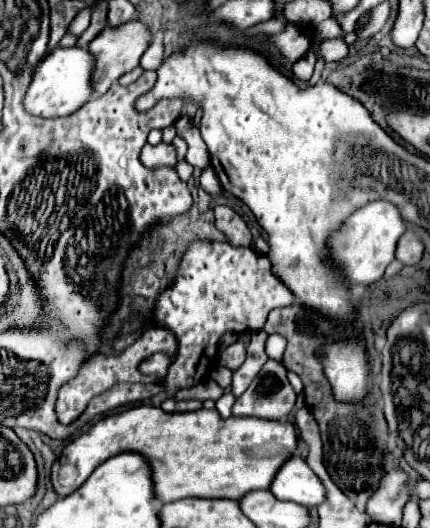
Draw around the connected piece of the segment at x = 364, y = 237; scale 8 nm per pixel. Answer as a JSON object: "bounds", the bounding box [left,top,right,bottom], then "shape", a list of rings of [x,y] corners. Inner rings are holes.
{"bounds":[329,200,407,286],"shape":[[[385,200],[369,202],[357,212],[353,212],[353,216],[345,220],[345,224],[329,238],[333,264],[339,270],[345,270],[345,278],[351,286],[353,284],[367,286],[379,280],[385,268],[395,260],[397,240],[403,236],[405,230],[407,230],[407,222],[395,204]]]}

